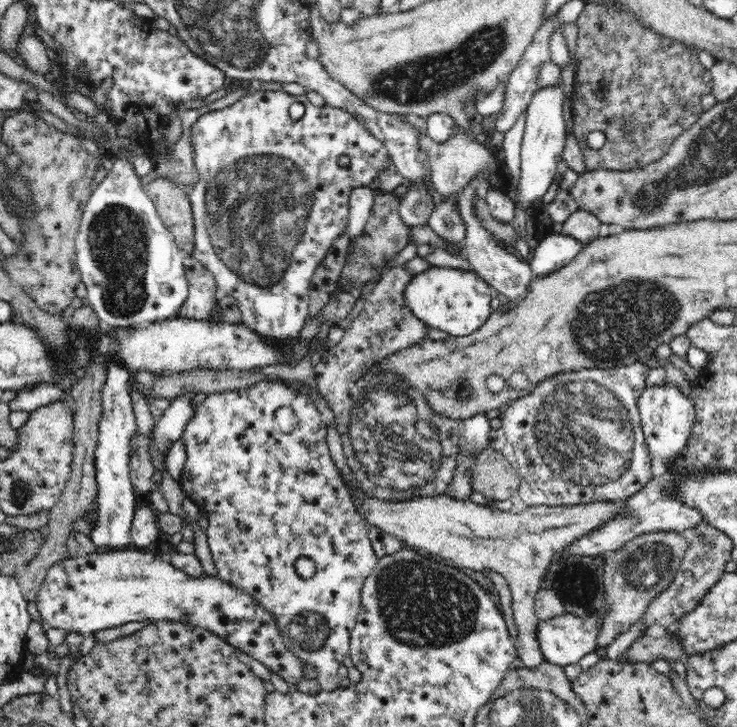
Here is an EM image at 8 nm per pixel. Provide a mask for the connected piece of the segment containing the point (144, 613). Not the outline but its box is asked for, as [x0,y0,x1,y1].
[35,547,306,689]

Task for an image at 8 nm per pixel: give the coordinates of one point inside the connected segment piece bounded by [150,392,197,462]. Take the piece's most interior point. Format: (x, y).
(169, 428)

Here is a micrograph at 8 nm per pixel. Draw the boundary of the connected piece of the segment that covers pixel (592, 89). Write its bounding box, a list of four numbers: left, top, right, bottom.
[572,3,712,170]

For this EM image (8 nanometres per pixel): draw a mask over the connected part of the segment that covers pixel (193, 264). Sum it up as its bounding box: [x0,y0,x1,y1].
[180,256,218,320]

